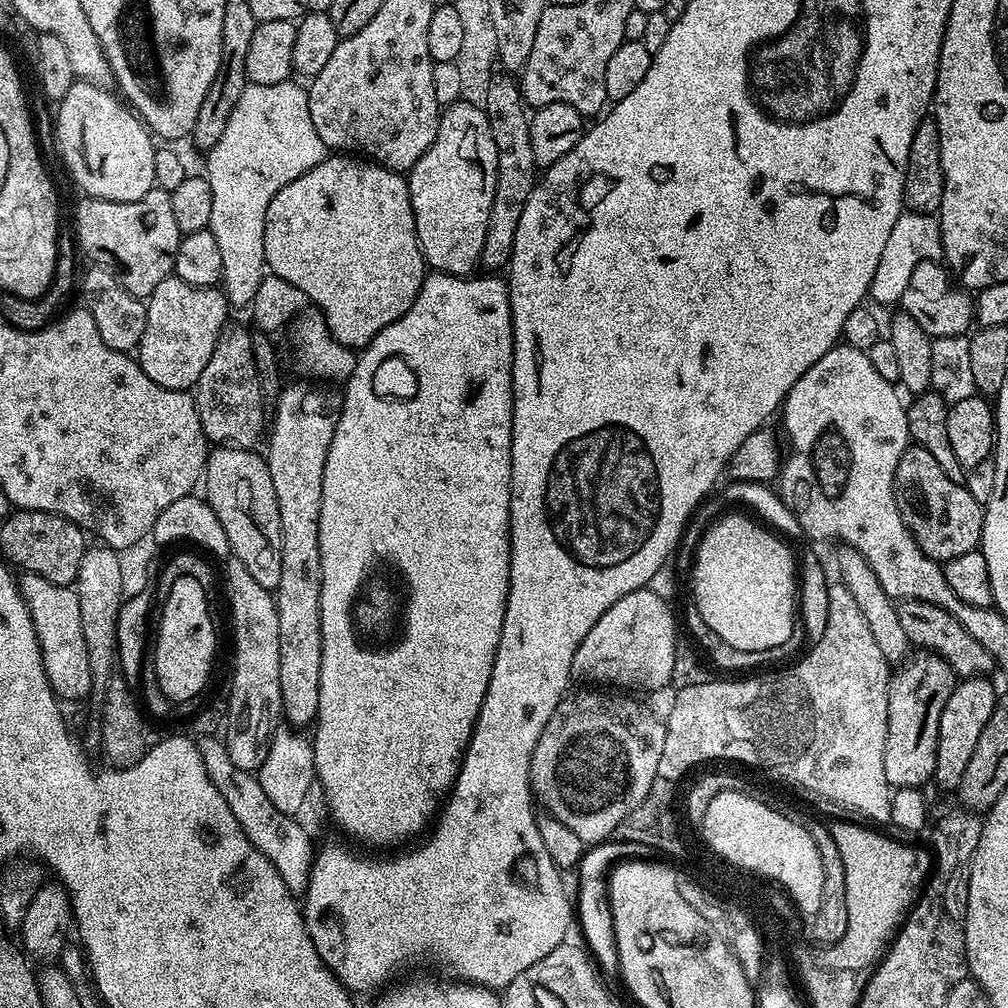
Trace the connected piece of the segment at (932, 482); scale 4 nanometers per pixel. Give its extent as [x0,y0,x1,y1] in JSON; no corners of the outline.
[896,446,984,562]

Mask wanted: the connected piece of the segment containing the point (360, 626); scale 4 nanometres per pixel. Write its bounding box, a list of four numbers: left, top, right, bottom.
[310,272,512,850]

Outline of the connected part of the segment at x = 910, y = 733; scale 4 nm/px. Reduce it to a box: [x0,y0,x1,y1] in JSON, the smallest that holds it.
[884,650,958,789]

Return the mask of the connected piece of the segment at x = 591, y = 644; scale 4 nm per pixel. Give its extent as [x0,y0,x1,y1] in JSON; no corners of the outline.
[572,587,678,690]

